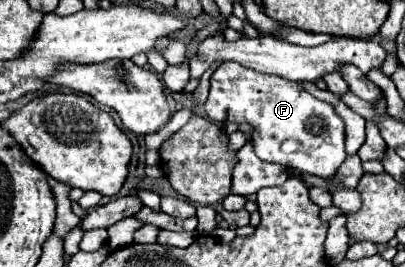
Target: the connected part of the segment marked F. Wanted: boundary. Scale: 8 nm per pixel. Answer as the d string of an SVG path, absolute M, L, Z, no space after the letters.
M225 61L211 77L211 89L209 89L209 97L205 101L205 111L213 123L239 123L239 125L243 121L249 123L253 127L253 131L251 131L253 151L259 155L259 159L273 161L273 163L279 163L289 169L297 169L299 173L323 177L331 185L329 193L333 197L333 205L339 207L343 213L355 213L361 207L361 193L357 189L347 189L341 183L335 183L335 175L347 157L345 125L329 103L315 99L309 91L303 89L303 85L287 81L279 75L259 73L259 71L243 67L239 63Z

